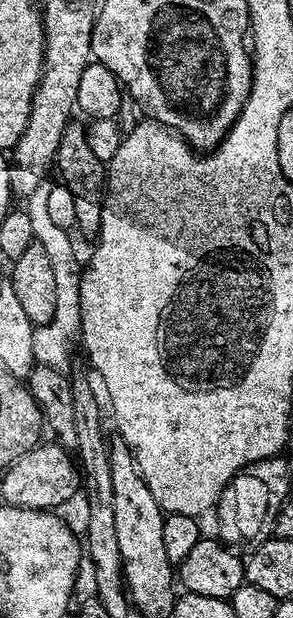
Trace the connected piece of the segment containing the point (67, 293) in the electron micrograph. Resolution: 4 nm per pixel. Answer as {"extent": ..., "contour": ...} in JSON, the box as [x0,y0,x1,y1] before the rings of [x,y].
{"extent":[24,180,83,371],"contour":[[[45,180],[38,185],[34,192],[25,199],[24,209],[33,225],[35,241],[42,245],[49,255],[50,264],[53,265],[54,280],[57,285],[57,307],[50,325],[42,325],[42,336],[34,334],[34,342],[44,342],[44,351],[35,354],[37,362],[44,358],[43,366],[52,367],[55,370],[69,371],[73,358],[72,350],[74,340],[77,341],[81,328],[81,276],[83,274],[82,262],[78,260],[78,254],[70,237],[71,233],[59,228],[51,219],[47,210],[47,198],[50,197],[50,188],[53,183]]]}

